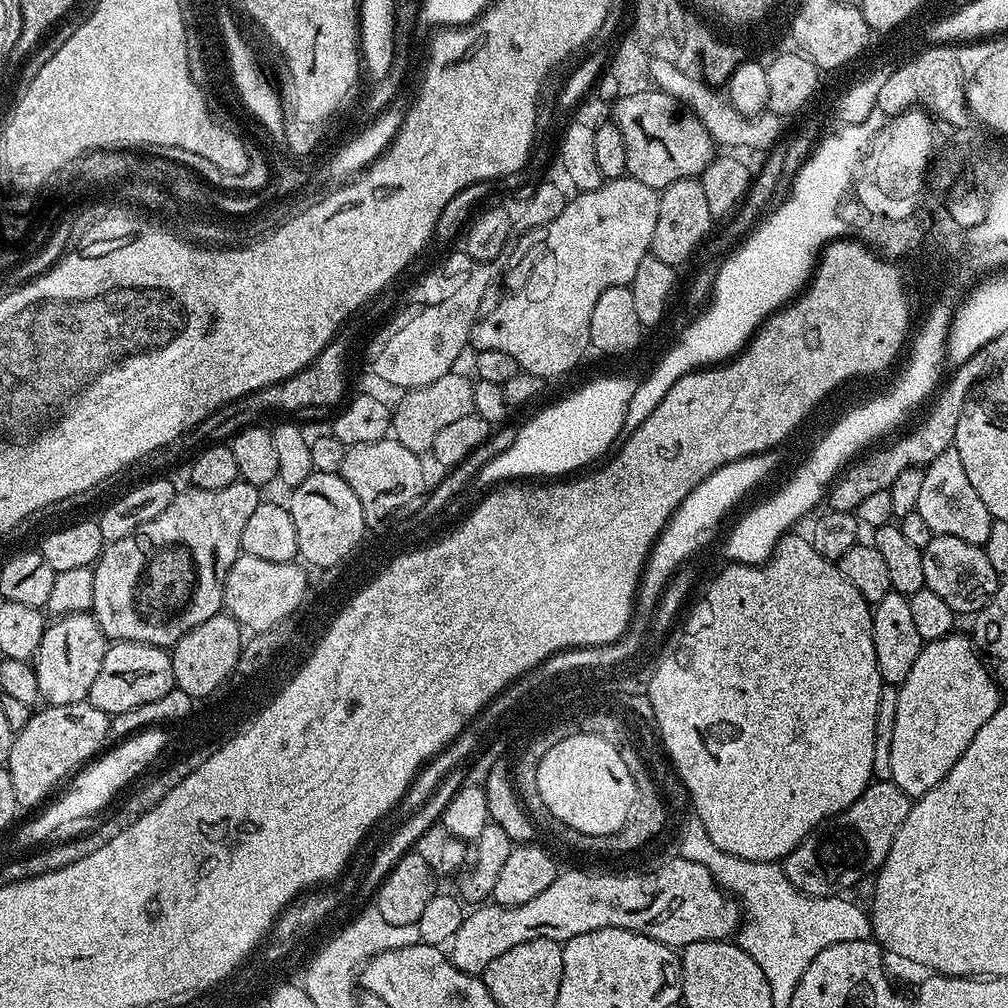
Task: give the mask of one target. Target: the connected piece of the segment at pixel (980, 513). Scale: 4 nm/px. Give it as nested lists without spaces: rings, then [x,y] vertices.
[[[955,447],[938,454],[938,458],[923,469],[923,474],[915,512],[922,514],[926,526],[930,526],[934,534],[953,535],[966,543],[984,546],[990,537],[993,518],[986,510],[986,502],[978,498],[978,490],[970,486],[970,478],[966,478],[966,470],[962,470],[962,458],[958,458]]]

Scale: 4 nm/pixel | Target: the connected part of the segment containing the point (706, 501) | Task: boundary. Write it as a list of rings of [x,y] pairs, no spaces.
[[[773,450],[727,463],[714,474],[708,475],[679,504],[678,510],[672,513],[667,526],[644,561],[644,568],[636,588],[633,618],[630,622],[640,624],[636,632],[641,632],[645,636],[649,633],[653,616],[673,574],[685,563],[684,560],[713,540],[724,516],[743,498],[744,494],[764,481],[771,470],[779,466],[780,454],[779,451]]]

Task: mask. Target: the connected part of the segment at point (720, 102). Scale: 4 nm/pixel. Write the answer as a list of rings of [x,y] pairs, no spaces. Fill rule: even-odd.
[[[651,64],[650,80],[659,91],[669,92],[677,102],[691,109],[702,122],[704,129],[710,133],[713,141],[717,145],[725,144],[728,147],[725,149],[764,148],[763,150],[768,150],[781,139],[781,117],[769,111],[751,118],[740,116],[738,110],[734,110],[732,105],[715,87],[709,87],[706,83],[692,84],[692,80],[684,80],[684,76],[676,76],[676,72],[672,72],[672,68],[668,68],[668,64]]]

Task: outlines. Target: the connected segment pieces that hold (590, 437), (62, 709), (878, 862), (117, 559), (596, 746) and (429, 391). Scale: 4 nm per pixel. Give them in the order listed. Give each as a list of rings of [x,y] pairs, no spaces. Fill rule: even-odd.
[[[618,376],[616,378],[600,378],[570,396],[542,409],[532,417],[523,427],[517,429],[514,442],[509,450],[502,452],[498,458],[492,459],[486,464],[477,476],[477,483],[492,484],[494,486],[503,482],[510,482],[512,478],[524,476],[548,476],[544,478],[556,478],[558,474],[566,476],[594,461],[600,454],[609,450],[619,439],[621,428],[625,422],[626,409],[630,406],[630,399],[634,396],[637,381],[635,379]]]
[[[53,704],[41,709],[41,712],[33,711],[26,726],[22,726],[22,730],[16,733],[6,765],[10,778],[14,778],[14,794],[24,810],[34,807],[35,804],[43,805],[60,783],[63,785],[69,777],[80,772],[110,740],[110,717],[93,704]]]
[[[873,779],[868,789],[846,811],[824,821],[819,828],[802,838],[800,845],[789,856],[784,857],[782,867],[786,878],[790,878],[790,882],[794,882],[794,886],[808,896],[838,896],[847,893],[847,888],[854,887],[867,872],[875,873],[884,865],[886,854],[894,842],[894,834],[898,834],[898,826],[906,822],[906,814],[910,814],[912,806],[913,801],[892,779]]]
[[[237,482],[226,486],[222,490],[202,490],[195,486],[188,486],[185,492],[177,491],[173,495],[170,506],[166,506],[166,510],[162,510],[162,514],[158,514],[158,518],[150,518],[150,522],[138,526],[126,538],[111,541],[100,553],[100,559],[96,561],[92,568],[93,602],[90,611],[96,617],[98,626],[104,631],[105,637],[112,642],[129,640],[130,642],[142,642],[150,646],[171,649],[187,632],[194,630],[194,626],[198,626],[209,620],[211,616],[217,615],[224,603],[224,579],[226,574],[230,570],[230,566],[234,566],[236,559],[242,555],[240,535],[243,528],[246,527],[247,520],[250,519],[250,514],[254,514],[254,510],[260,503],[262,503],[261,489],[255,488],[253,484]]]
[[[576,734],[560,738],[541,758],[537,766],[537,792],[541,794],[550,814],[554,814],[561,825],[572,827],[582,834],[611,836],[627,821],[627,814],[636,797],[636,781],[622,762],[622,754],[610,742],[600,737]]]
[[[453,370],[442,374],[442,378],[434,378],[421,388],[410,388],[403,393],[404,396],[397,402],[396,408],[391,409],[392,427],[391,435],[406,450],[417,454],[431,453],[434,437],[450,422],[455,422],[458,418],[466,418],[473,415],[472,407],[474,406],[474,390],[472,389],[473,381],[467,380],[460,373],[460,370]]]

